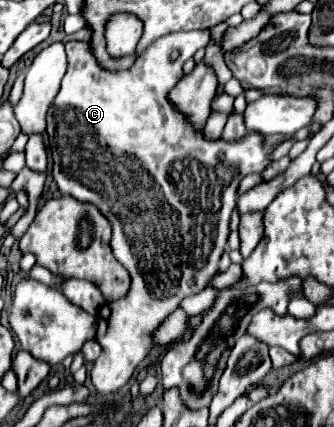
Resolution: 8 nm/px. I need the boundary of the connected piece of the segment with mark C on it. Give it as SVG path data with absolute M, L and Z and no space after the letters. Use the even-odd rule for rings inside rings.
M193 30L180 32L180 34L166 34L160 40L152 42L152 46L148 46L148 50L136 54L136 60L134 60L132 68L128 68L128 70L104 70L90 53L88 45L78 41L65 44L65 51L68 55L68 69L66 70L66 74L64 74L64 78L62 78L62 88L60 88L60 92L56 96L56 102L48 110L48 128L46 128L48 138L50 138L52 158L54 158L54 172L52 174L54 174L54 180L56 180L56 184L58 184L58 188L60 188L62 194L74 196L76 200L82 200L82 202L96 204L100 208L100 212L110 220L110 224L112 224L112 252L114 252L116 260L124 268L128 268L128 272L132 276L132 286L130 286L130 292L128 292L126 300L108 302L110 316L106 320L106 334L96 334L96 340L102 346L102 354L94 360L92 370L90 370L90 378L92 378L92 384L94 384L94 388L96 388L98 394L112 394L112 392L118 392L120 388L124 388L128 384L128 380L132 378L134 368L156 346L154 344L154 332L168 318L168 314L172 314L174 310L178 310L180 308L180 302L186 296L194 296L194 294L202 292L210 284L210 280L216 276L218 262L220 262L220 256L222 256L222 252L226 248L226 240L228 240L228 234L230 234L228 224L230 224L230 214L236 208L238 184L240 184L240 180L244 176L266 170L272 164L272 160L268 156L278 148L278 144L268 146L264 142L264 136L262 134L252 134L252 132L248 132L240 142L224 142L224 138L210 140L210 138L204 136L202 130L192 130L192 126L188 126L188 122L184 122L184 118L180 118L180 114L176 114L176 110L172 110L172 102L168 102L168 90L172 90L172 86L176 86L176 82L182 80L182 76L184 76L184 70L182 70L184 62L188 58L192 58L198 48L204 48L208 44L208 40L210 40L209 30ZM188 162L192 162L192 184L174 182L174 172L178 168L184 170L184 166L180 166L180 164L188 164Z

